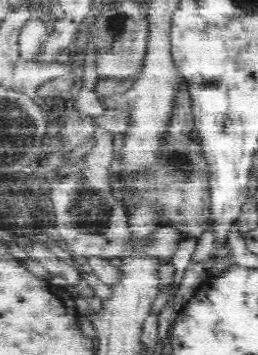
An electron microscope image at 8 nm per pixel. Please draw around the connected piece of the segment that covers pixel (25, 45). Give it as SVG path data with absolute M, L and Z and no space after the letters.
M34 18L29 19L22 28L19 35L20 51L23 61L31 61L35 58L47 37L51 33L51 18Z

